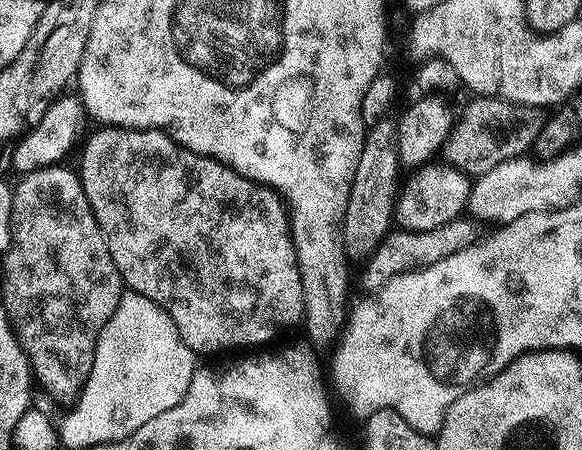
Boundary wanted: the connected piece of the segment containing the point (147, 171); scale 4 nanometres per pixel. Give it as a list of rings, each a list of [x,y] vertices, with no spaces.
[[[98,128],[98,131],[85,139],[86,147],[82,150],[82,159],[76,165],[76,173],[82,179],[82,191],[88,196],[88,204],[96,216],[96,224],[104,232],[104,240],[108,244],[108,252],[112,252],[112,260],[120,272],[123,283],[133,293],[148,296],[157,306],[163,306],[168,316],[176,324],[184,344],[193,350],[195,355],[218,354],[221,350],[234,350],[237,346],[246,348],[262,348],[270,342],[285,326],[294,326],[303,321],[304,292],[300,284],[298,261],[294,251],[294,241],[290,238],[290,220],[287,207],[280,197],[279,191],[261,186],[237,174],[233,168],[217,162],[203,154],[197,154],[179,146],[170,135],[163,130],[124,130],[121,128]]]

